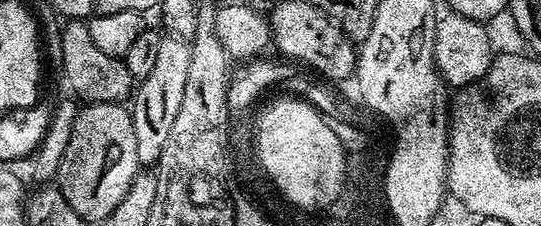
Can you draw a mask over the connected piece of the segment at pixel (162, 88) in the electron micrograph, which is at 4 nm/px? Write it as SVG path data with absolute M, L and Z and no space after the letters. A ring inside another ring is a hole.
M165 35L161 39L151 73L146 74L146 78L135 85L130 111L134 122L134 142L138 146L138 162L141 166L155 165L170 138L174 118L178 118L178 109L182 106L182 97L186 91L186 73L190 71L191 53L189 41Z

